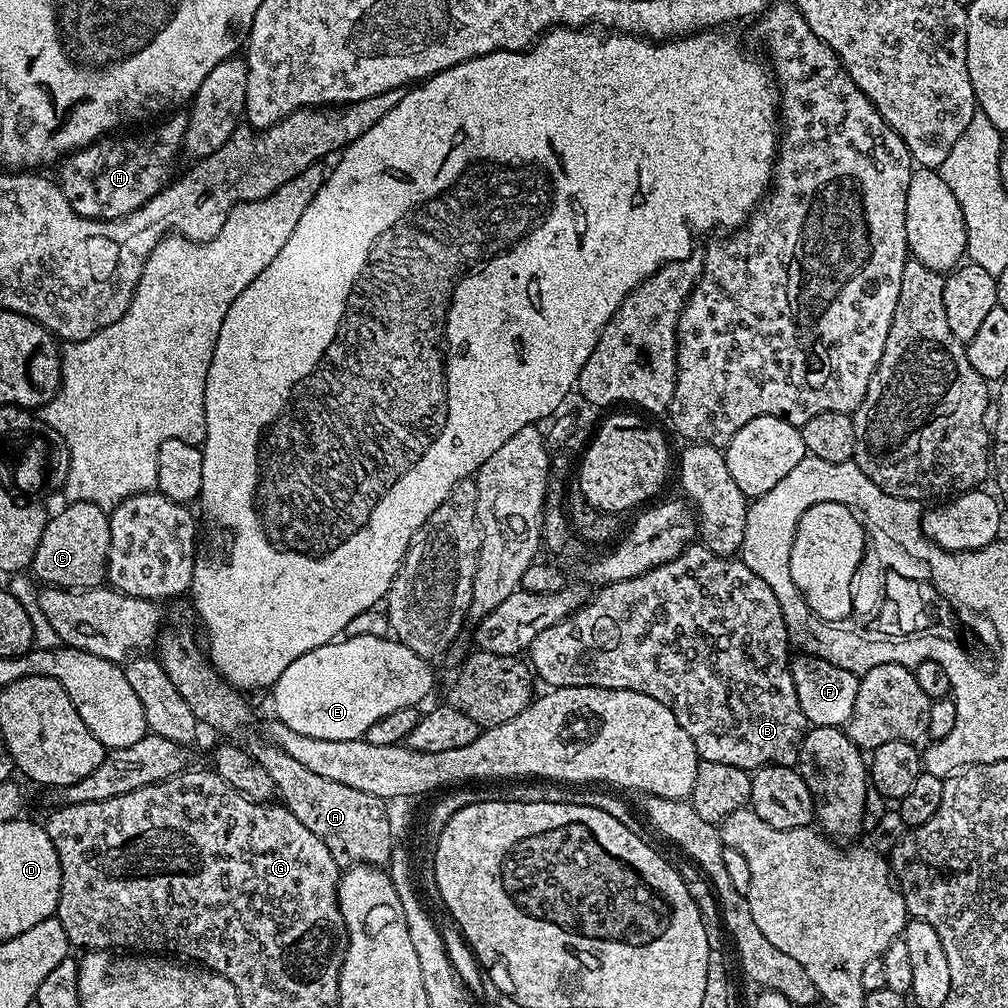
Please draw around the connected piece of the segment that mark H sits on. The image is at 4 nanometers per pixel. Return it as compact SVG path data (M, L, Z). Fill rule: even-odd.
M173 111L168 118L165 124L137 136L109 134L95 144L69 152L59 161L60 189L78 215L91 220L118 219L138 210L167 187L174 176L176 159L182 156L184 135L188 129L188 117L183 111Z

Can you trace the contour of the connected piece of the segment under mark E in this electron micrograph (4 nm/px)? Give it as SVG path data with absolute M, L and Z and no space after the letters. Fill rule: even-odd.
M344 636L343 638L337 638L330 644L323 644L306 654L302 654L302 658L290 662L290 666L286 666L286 670L282 670L282 678L278 678L278 682L272 685L270 689L272 704L276 707L275 719L282 721L286 726L290 726L292 730L298 730L298 734L307 734L310 738L359 740L364 737L366 730L370 730L370 726L374 726L374 722L378 722L378 718L386 718L386 714L391 714L393 710L415 708L423 705L423 700L432 692L432 668L428 664L431 663L425 657L414 654L414 650L410 650L395 638L389 638L388 636Z

